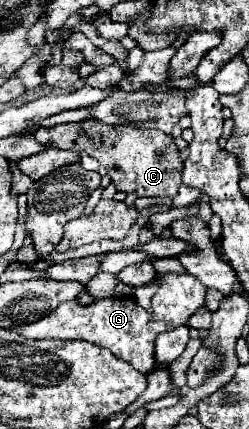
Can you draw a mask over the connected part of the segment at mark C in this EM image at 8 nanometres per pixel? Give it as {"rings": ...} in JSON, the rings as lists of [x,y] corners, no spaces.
{"rings":[[[86,120],[52,127],[49,143],[57,149],[87,153],[97,159],[107,169],[117,191],[123,193],[137,193],[137,197],[173,197],[183,183],[183,161],[179,159],[179,149],[173,143],[173,137],[163,131],[143,131],[133,125],[107,125],[101,121]]]}

